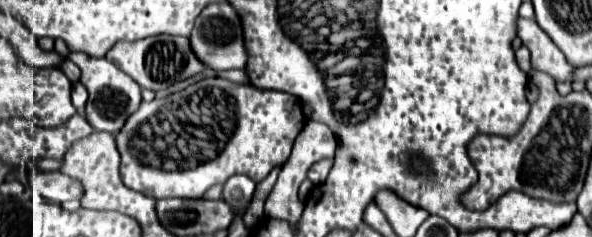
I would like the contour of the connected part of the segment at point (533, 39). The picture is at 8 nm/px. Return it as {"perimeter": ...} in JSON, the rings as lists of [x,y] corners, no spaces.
{"perimeter":[[[518,18],[518,36],[530,50],[530,66],[534,70],[550,74],[556,82],[574,82],[574,66],[568,64],[566,56],[536,24],[536,20]]]}

